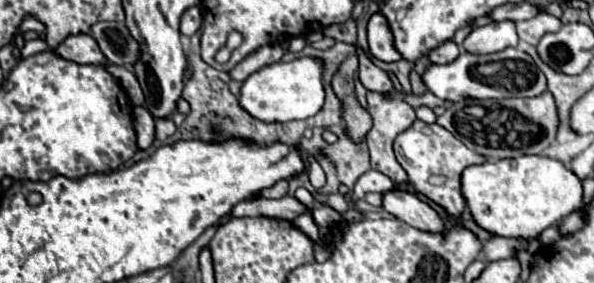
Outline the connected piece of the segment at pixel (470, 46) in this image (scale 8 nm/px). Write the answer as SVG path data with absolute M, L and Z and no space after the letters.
M491 22L487 26L473 28L473 32L465 38L463 48L473 54L489 54L517 46L517 42L519 38L513 22Z

